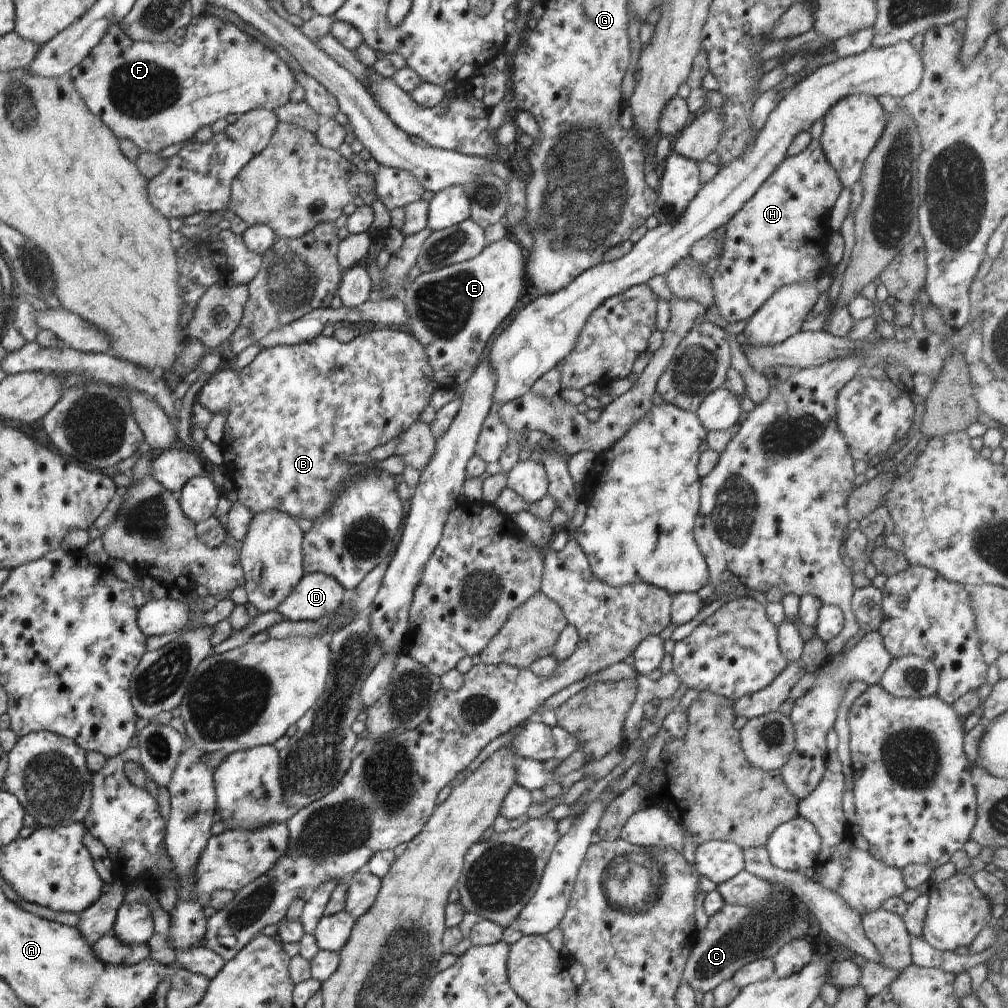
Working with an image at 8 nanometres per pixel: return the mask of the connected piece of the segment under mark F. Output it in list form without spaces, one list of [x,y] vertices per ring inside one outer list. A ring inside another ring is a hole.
[[[206,13],[191,18],[191,22],[186,26],[184,42],[180,46],[175,46],[172,42],[136,41],[126,36],[119,24],[110,23],[100,42],[80,64],[77,64],[71,70],[71,73],[76,78],[75,87],[83,95],[91,113],[103,119],[105,124],[111,127],[117,138],[131,140],[139,148],[140,152],[152,154],[159,154],[164,148],[172,144],[189,141],[199,128],[211,126],[216,120],[226,118],[228,114],[243,114],[252,109],[268,109],[269,111],[279,109],[290,100],[290,92],[297,86],[294,72],[274,51],[264,46],[260,40],[256,40],[256,38],[240,30],[240,27],[237,27],[234,23],[226,22],[221,17]]]

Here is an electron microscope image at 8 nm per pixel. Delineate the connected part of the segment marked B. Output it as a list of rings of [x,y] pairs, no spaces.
[[[371,327],[367,332],[359,334],[347,343],[340,343],[335,337],[325,337],[318,335],[310,342],[299,345],[262,348],[256,358],[240,372],[232,369],[217,370],[207,384],[199,391],[197,402],[212,414],[226,414],[227,423],[225,426],[225,436],[222,440],[221,448],[225,458],[224,471],[232,485],[237,490],[238,501],[242,503],[253,514],[276,509],[296,520],[300,518],[312,519],[319,517],[320,513],[327,513],[333,505],[335,488],[349,476],[348,469],[352,464],[347,460],[352,454],[370,453],[372,449],[387,443],[390,439],[399,437],[413,422],[419,420],[422,411],[429,406],[432,393],[437,388],[433,379],[433,370],[428,364],[424,347],[404,328],[391,327]]]

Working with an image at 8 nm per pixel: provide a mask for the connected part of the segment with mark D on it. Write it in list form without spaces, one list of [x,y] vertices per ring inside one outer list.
[[[322,573],[304,574],[296,588],[275,609],[291,621],[320,621],[338,612],[346,595],[335,578]]]

